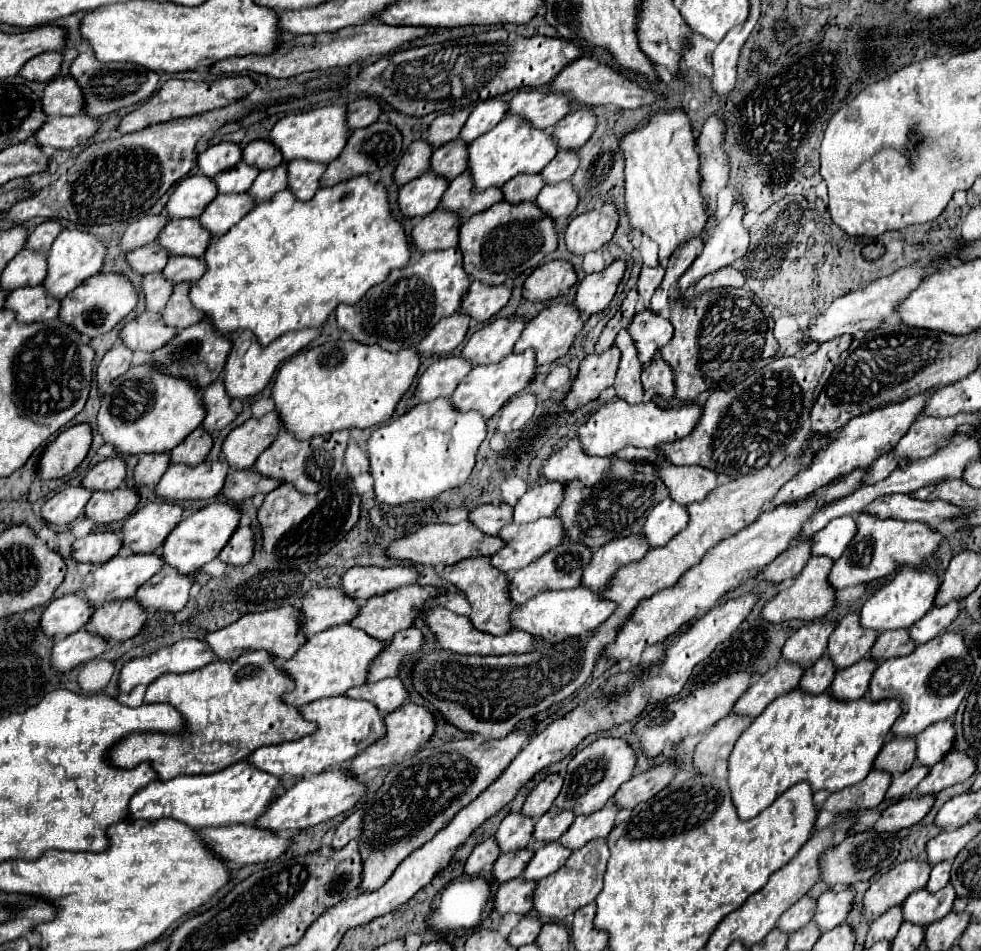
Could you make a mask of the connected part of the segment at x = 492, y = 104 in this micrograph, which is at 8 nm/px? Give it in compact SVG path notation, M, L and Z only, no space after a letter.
M491 98L491 100L477 104L475 110L469 114L465 126L461 128L459 138L463 142L473 142L477 136L485 134L495 124L499 124L501 118L505 116L505 112L507 112L507 104L499 98Z

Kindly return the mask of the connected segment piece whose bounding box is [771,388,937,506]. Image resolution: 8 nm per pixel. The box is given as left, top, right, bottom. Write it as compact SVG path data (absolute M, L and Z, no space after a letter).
M931 388L931 392L923 392L921 396L913 396L901 404L889 404L885 408L877 408L873 412L867 412L863 416L857 416L849 420L837 438L825 448L821 448L813 460L813 464L807 470L801 470L795 478L791 478L775 496L771 506L779 506L797 498L805 498L813 494L817 488L825 486L831 480L837 480L845 474L849 474L853 468L867 468L871 466L879 456L889 452L889 448L897 446L897 440L905 436L905 432L911 428L911 424L921 416L921 408L925 408L927 400L937 392L937 388Z

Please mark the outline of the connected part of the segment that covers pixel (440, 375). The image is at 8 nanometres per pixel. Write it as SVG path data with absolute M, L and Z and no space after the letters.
M443 356L435 360L423 374L415 388L417 404L431 402L437 398L449 398L455 386L467 376L473 366L459 356Z

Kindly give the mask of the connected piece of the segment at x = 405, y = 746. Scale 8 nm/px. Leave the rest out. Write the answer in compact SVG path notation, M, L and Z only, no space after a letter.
M407 702L405 708L399 708L395 710L393 714L389 712L385 716L385 726L387 726L387 736L375 744L371 744L365 752L361 752L353 764L349 766L349 772L353 772L353 776L363 776L367 770L371 768L383 768L383 766L393 766L397 764L399 760L403 760L407 754L411 752L417 752L421 746L425 746L433 734L435 734L435 716L425 708L425 706L419 706L419 704L413 704L413 702Z

